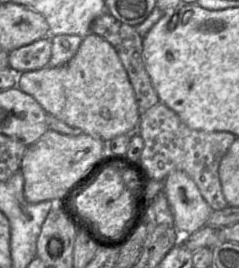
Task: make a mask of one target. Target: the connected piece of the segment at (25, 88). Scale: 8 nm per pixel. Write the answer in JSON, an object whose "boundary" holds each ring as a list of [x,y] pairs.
{"boundary":[[[94,33],[85,36],[75,56],[66,64],[18,74],[17,87],[70,127],[103,142],[134,133],[140,114],[134,89],[115,48]]]}

